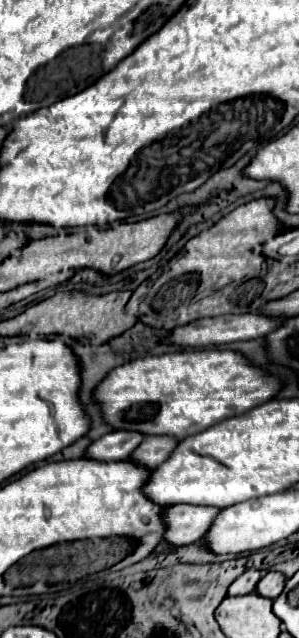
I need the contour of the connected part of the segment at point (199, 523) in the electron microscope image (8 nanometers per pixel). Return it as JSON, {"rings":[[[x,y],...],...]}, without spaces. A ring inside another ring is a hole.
{"rings":[[[177,504],[171,508],[165,508],[165,514],[161,514],[161,520],[165,524],[163,542],[171,546],[185,546],[197,542],[213,524],[215,516],[221,510],[217,508],[201,508],[201,506],[187,506]]]}

